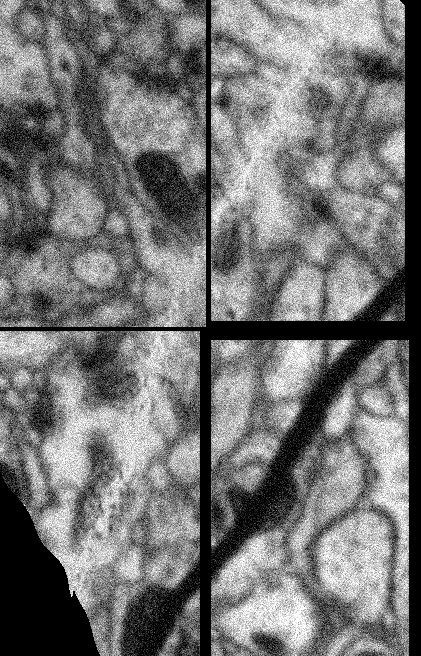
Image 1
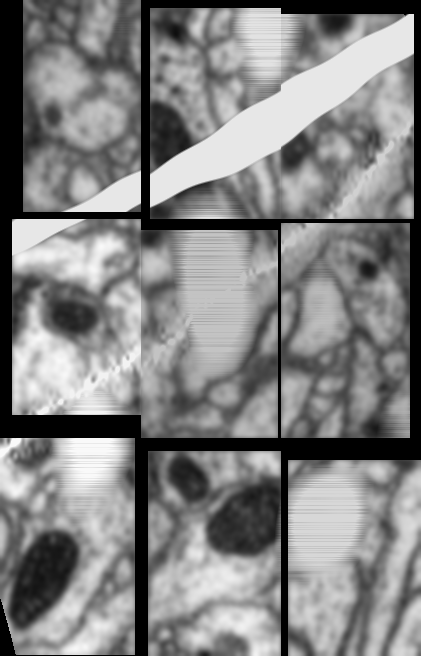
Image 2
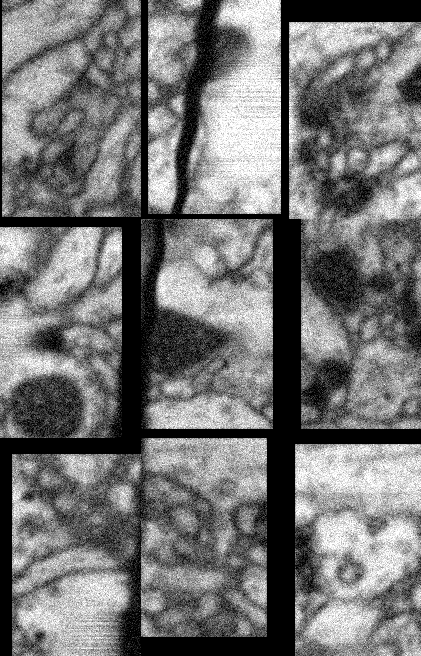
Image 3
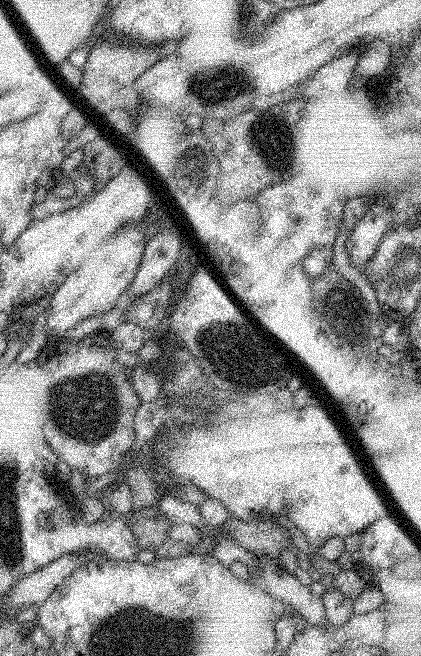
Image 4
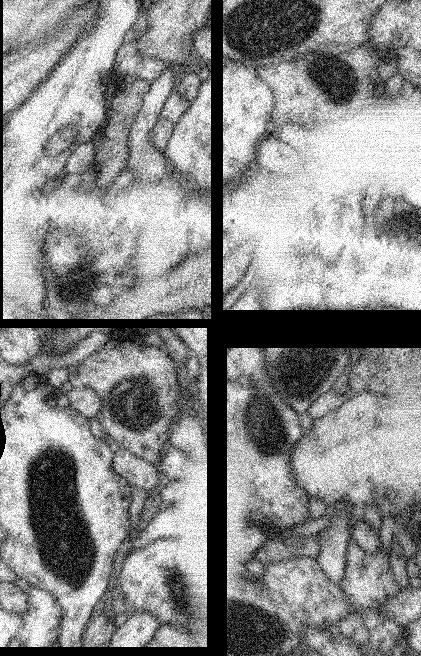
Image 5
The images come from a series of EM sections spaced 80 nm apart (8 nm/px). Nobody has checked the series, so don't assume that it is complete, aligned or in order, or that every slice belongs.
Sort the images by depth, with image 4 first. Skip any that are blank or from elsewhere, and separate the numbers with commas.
4, 3, 5, 2, 1

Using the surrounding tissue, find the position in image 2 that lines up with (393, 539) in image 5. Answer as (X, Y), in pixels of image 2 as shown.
(29, 11)

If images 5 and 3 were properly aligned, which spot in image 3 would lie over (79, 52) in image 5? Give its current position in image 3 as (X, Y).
(60, 41)

